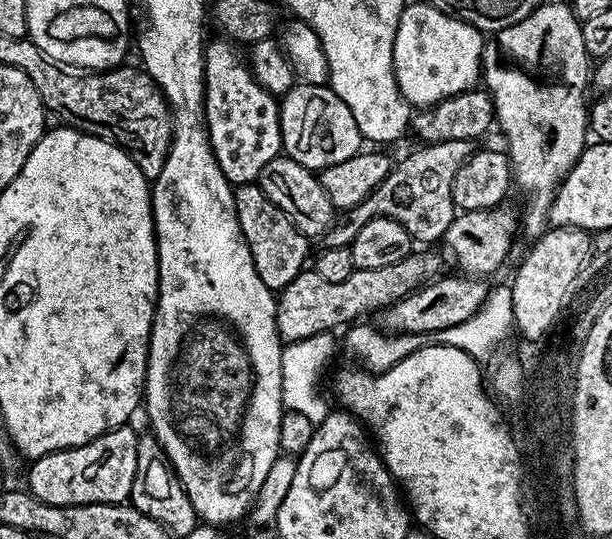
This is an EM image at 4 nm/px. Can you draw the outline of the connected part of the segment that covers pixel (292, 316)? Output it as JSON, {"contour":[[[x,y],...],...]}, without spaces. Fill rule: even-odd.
{"contour":[[[433,250],[414,251],[403,262],[395,262],[395,266],[379,266],[375,270],[358,268],[344,282],[326,282],[317,272],[303,270],[276,297],[277,333],[282,341],[292,342],[320,332],[333,332],[340,324],[352,325],[368,317],[365,316],[368,312],[380,313],[442,275],[440,258],[429,251]]]}

